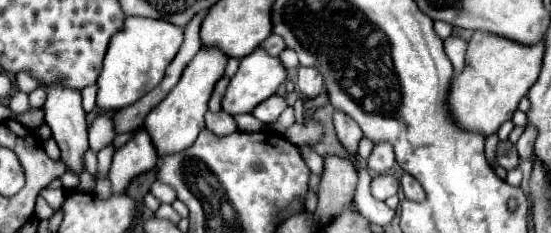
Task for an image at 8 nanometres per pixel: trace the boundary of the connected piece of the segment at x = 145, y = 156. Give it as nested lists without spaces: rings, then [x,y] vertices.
[[[144,128],[136,132],[132,140],[128,140],[122,148],[116,150],[112,166],[106,174],[106,180],[112,184],[112,194],[122,196],[126,194],[130,182],[144,174],[150,172],[158,164],[158,154],[152,146],[152,140]]]

